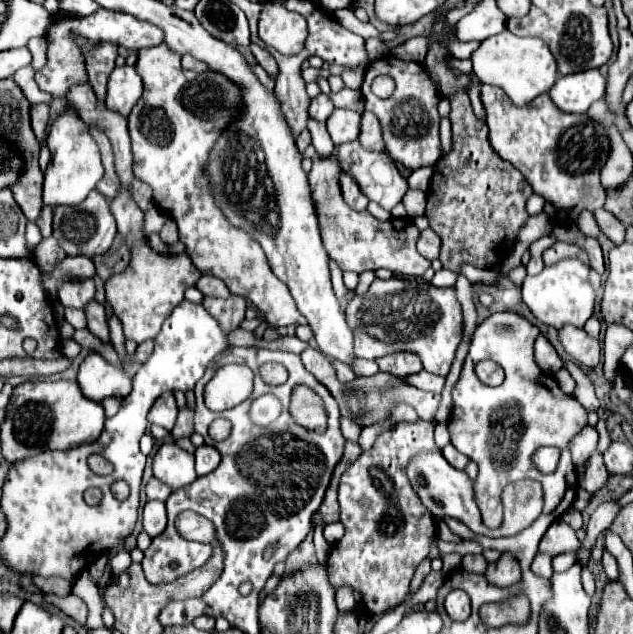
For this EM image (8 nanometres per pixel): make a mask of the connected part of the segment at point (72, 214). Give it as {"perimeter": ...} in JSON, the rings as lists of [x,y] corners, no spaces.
{"perimeter":[[[91,191],[85,201],[79,203],[79,207],[55,207],[53,209],[53,237],[57,239],[59,247],[67,255],[99,255],[105,253],[117,233],[115,219],[109,211],[107,199],[99,191]]]}

